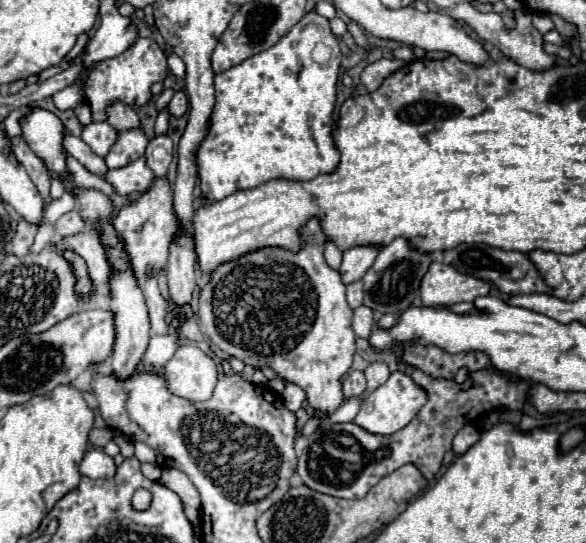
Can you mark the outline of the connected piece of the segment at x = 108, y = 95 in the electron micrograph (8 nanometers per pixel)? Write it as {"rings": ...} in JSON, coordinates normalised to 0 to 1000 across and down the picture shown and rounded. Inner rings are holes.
{"rings":[[[235,68],[229,76],[229,83],[218,87],[208,101],[171,112],[164,123],[157,123],[150,131],[147,190],[157,204],[157,219],[160,223],[181,223],[181,215],[184,215],[181,201],[198,186],[208,186],[229,201],[242,197],[259,179],[259,171],[256,171],[259,153],[280,149],[283,134],[287,134],[287,116],[283,116],[283,98],[276,94],[276,87],[263,72]]]}

